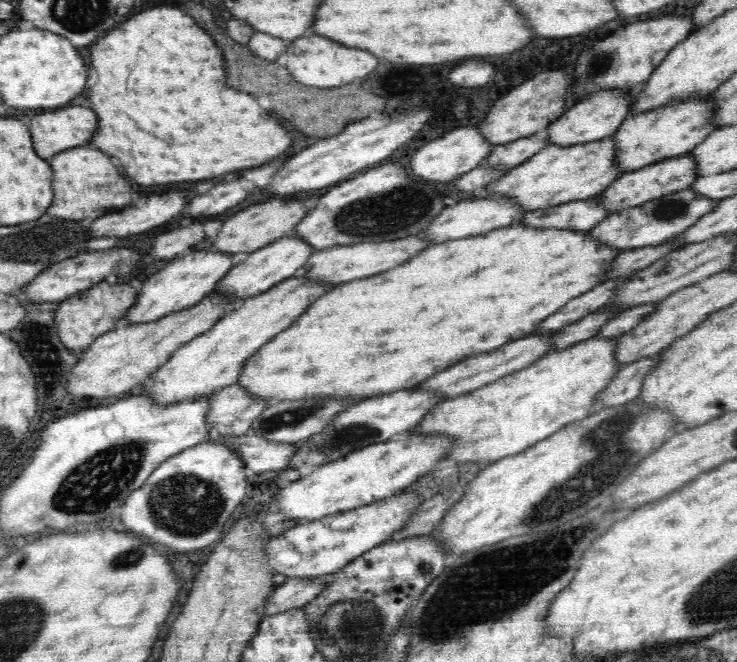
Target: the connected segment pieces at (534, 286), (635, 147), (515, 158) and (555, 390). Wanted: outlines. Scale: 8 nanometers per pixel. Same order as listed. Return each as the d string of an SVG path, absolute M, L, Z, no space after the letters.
M516 223L507 227L495 228L490 233L478 234L470 238L462 238L452 242L444 242L444 244L436 244L430 246L386 272L372 275L372 278L366 277L356 279L352 282L342 283L333 287L330 292L322 294L316 302L304 310L304 314L300 314L300 318L284 332L280 332L276 338L272 338L272 342L268 342L257 350L256 354L252 354L246 362L244 368L240 370L239 382L248 393L256 395L258 399L264 399L270 404L276 402L302 400L308 396L352 396L352 398L372 398L378 394L388 394L395 390L412 389L412 386L418 386L420 382L424 382L428 376L446 370L448 367L458 364L459 361L469 356L490 352L500 348L503 344L510 341L524 338L530 333L534 333L536 328L540 328L540 322L544 322L548 316L556 314L564 304L568 304L572 298L592 290L594 286L598 286L600 282L604 282L604 274L610 270L610 266L614 264L614 260L618 258L618 254L622 250L614 247L603 246L601 242L592 238L586 232L576 232L576 230L550 230L550 228L530 228L524 223Z
M712 95L672 102L656 110L628 116L616 132L616 159L621 175L690 152L715 130L717 106Z
M544 133L519 138L505 145L494 145L484 166L489 168L499 166L501 170L509 171L529 160L534 154L538 154L542 148L546 148L546 145L548 145L548 138Z
M598 335L563 349L552 350L530 366L507 374L492 385L438 402L414 431L448 435L452 437L452 448L444 459L458 463L480 463L486 467L526 450L593 412L591 409L596 396L613 382L622 367L616 361L614 352L616 337Z

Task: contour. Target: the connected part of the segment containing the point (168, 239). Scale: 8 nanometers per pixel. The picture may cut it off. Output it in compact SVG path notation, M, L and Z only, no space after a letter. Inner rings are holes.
M195 219L190 226L184 228L174 228L162 236L152 246L152 257L154 260L166 260L170 262L177 254L181 254L186 249L192 249L194 244L198 244L204 238L204 223L206 219Z

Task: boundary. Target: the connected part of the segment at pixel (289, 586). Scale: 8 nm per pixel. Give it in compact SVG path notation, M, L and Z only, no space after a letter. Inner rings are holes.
M288 577L284 585L275 588L275 592L268 598L263 616L272 616L280 612L288 612L296 608L306 607L329 586L333 578L325 577Z

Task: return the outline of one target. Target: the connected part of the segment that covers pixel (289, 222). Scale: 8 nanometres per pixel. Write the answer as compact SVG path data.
M293 197L270 198L266 202L246 207L246 210L241 210L238 214L223 217L213 248L218 252L228 253L237 258L264 248L264 246L285 237L286 234L296 231L296 226L310 210L306 207L306 202L308 202L308 198L304 198L304 200L296 200Z

